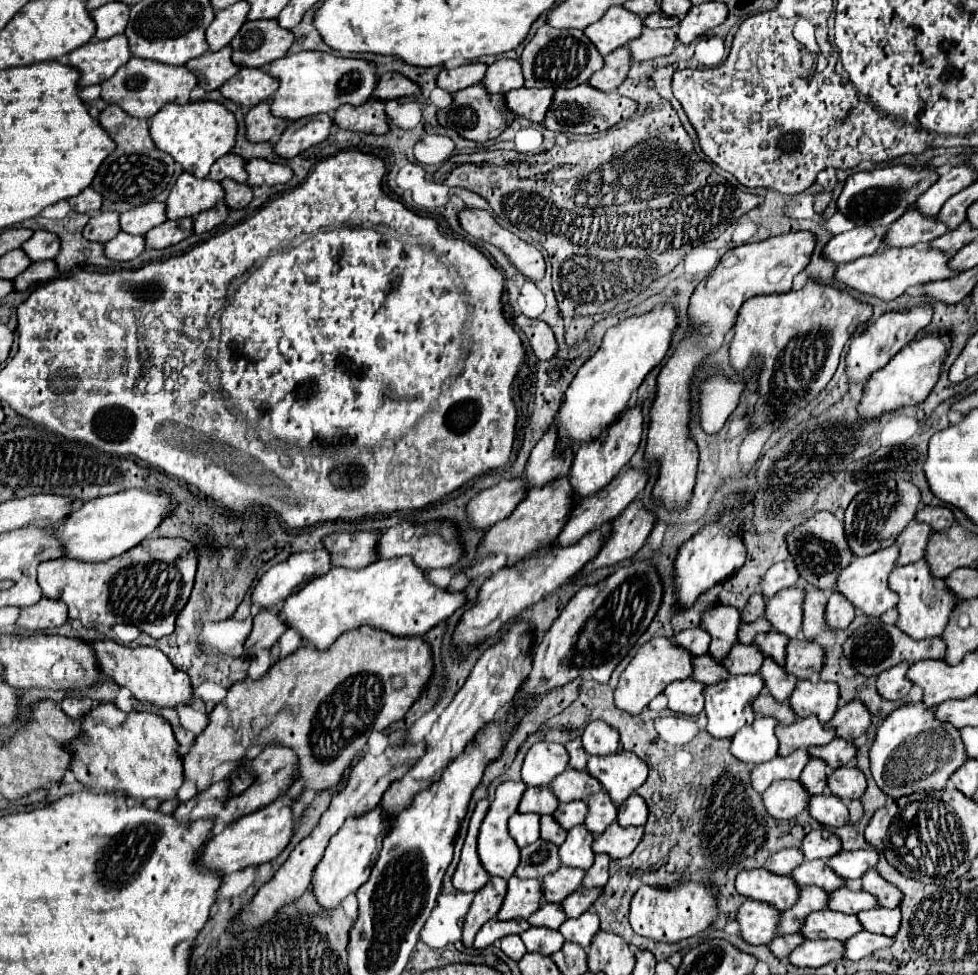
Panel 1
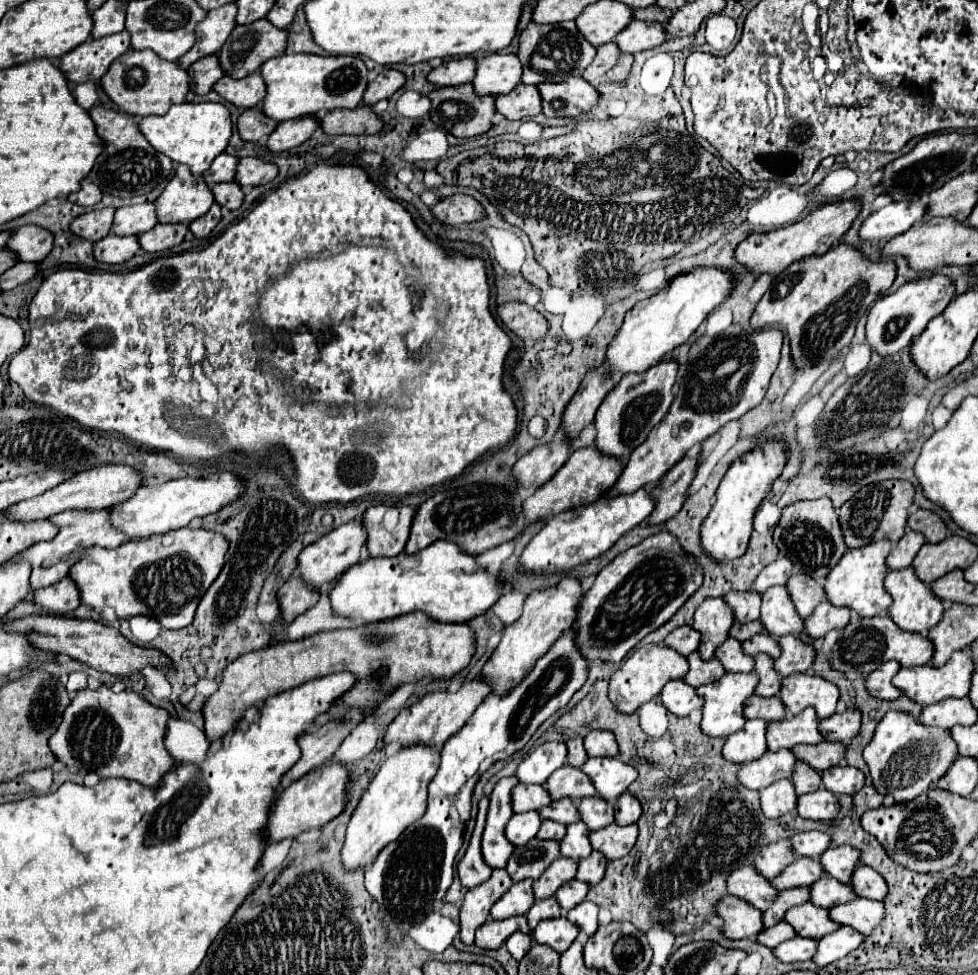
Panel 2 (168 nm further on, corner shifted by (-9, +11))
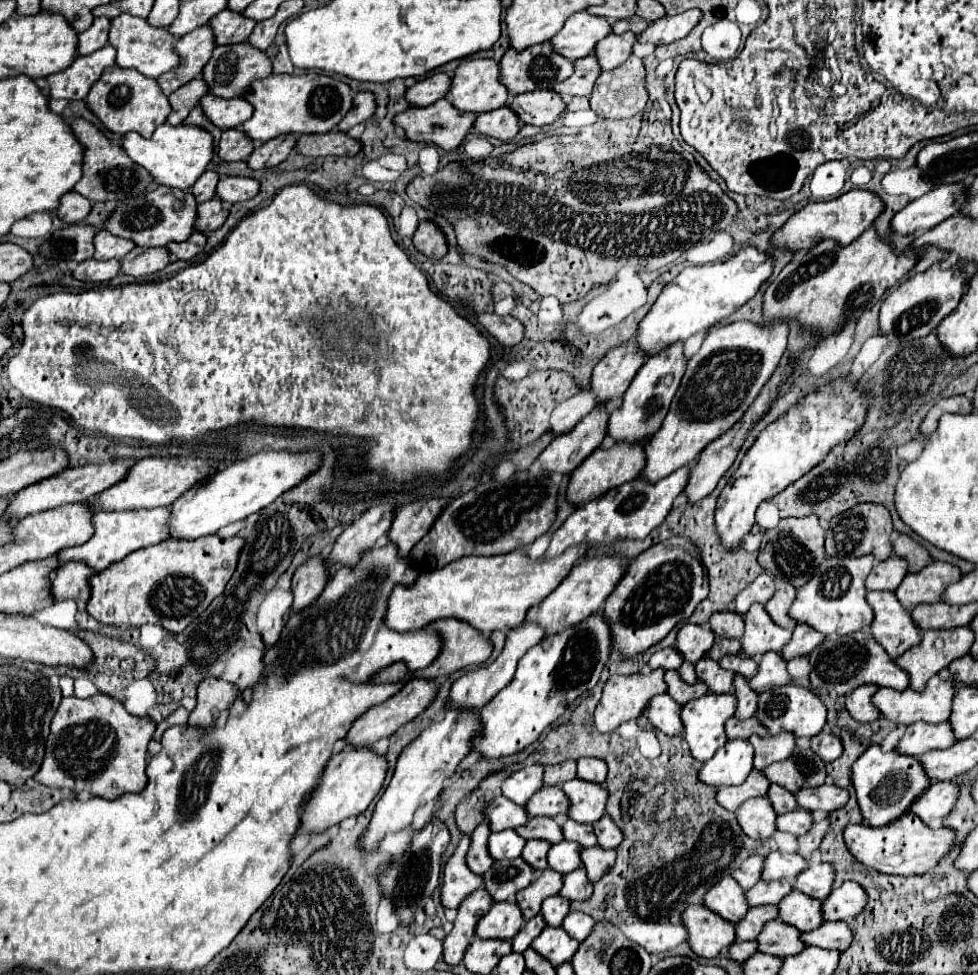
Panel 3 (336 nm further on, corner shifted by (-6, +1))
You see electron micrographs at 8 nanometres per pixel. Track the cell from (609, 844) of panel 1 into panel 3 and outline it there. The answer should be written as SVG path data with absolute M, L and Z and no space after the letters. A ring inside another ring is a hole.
M598 847L582 849L580 859L582 859L582 867L586 869L588 879L594 883L594 881L598 881L602 875L606 875L608 869L614 865L614 861L616 861L616 851L604 851L604 849L598 849Z

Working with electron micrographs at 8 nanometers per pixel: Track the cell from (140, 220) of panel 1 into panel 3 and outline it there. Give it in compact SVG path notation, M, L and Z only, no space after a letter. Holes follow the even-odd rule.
M100 229L96 233L96 249L94 249L94 259L108 261L108 259L122 259L126 253L130 253L136 245L128 239L120 239L110 235L108 231Z

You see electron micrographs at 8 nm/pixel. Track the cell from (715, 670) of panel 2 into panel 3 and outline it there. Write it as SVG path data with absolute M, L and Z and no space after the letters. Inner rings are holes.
M666 671L664 673L664 681L668 685L666 693L678 703L678 705L686 705L688 701L696 699L696 697L702 697L708 693L708 687L704 683L694 683L694 685L686 685L684 681L680 681L678 673L676 671Z

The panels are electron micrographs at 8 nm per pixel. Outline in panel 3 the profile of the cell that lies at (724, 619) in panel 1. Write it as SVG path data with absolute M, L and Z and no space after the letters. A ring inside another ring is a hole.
M686 623L678 635L676 635L676 649L682 653L684 663L678 667L678 675L684 683L692 685L696 683L696 673L694 667L702 659L702 655L712 647L714 643L714 633L710 631L708 625L692 625Z

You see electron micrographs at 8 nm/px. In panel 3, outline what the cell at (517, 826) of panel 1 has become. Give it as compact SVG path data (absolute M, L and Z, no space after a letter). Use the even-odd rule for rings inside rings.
M514 829L492 833L488 837L488 851L492 859L516 859L520 857L524 845L526 841Z

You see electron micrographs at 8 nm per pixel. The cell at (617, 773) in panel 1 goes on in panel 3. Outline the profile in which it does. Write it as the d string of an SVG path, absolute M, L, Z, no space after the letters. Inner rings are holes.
M572 779L562 785L562 791L566 793L570 801L568 817L572 821L592 825L602 817L606 799L608 799L608 791L604 785L594 785L588 781Z

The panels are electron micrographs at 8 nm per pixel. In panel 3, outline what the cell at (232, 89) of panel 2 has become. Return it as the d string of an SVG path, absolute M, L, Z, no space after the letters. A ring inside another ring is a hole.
M206 93L200 99L200 107L202 113L218 127L218 129L238 129L246 119L252 117L254 109L248 101L244 101L242 97L234 97L234 99L222 99L222 97L214 97L210 93Z

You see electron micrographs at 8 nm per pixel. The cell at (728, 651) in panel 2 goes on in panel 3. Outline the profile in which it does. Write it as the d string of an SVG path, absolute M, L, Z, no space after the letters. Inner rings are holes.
M700 659L696 665L696 677L698 677L698 681L708 685L710 693L730 693L732 691L734 673L722 669L718 665L718 661Z

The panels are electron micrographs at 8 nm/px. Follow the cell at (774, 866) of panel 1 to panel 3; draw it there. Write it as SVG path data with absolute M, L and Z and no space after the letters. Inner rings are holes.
M752 855L752 857L748 857L738 869L732 871L732 877L738 881L738 885L740 885L744 891L752 889L752 887L760 881L762 863L764 863L764 857L762 857L762 855Z

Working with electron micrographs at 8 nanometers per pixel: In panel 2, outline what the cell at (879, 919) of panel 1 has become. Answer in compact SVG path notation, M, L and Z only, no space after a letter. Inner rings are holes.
M863 897L831 909L833 921L841 925L849 925L863 935L873 933L873 929L883 921L883 917L885 917L885 903Z

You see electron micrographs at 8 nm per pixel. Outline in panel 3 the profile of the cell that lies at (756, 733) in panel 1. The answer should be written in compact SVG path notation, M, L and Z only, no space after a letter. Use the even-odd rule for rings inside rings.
M744 739L728 741L716 755L706 761L698 773L698 781L712 787L740 785L752 771L754 749Z

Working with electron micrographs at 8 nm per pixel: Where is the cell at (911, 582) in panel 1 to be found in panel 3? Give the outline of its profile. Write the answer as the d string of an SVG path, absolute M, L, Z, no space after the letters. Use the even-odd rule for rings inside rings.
M870 591L868 605L874 613L874 621L870 625L872 637L892 659L900 657L904 651L920 641L918 627L914 625L910 613L902 609L894 593Z

